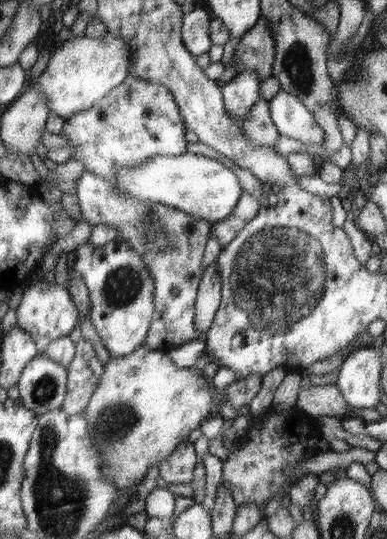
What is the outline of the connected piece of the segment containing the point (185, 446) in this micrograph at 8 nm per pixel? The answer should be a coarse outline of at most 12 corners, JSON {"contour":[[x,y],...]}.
{"contour":[[185,440],[159,464],[167,483],[191,483],[198,464],[193,441]]}

